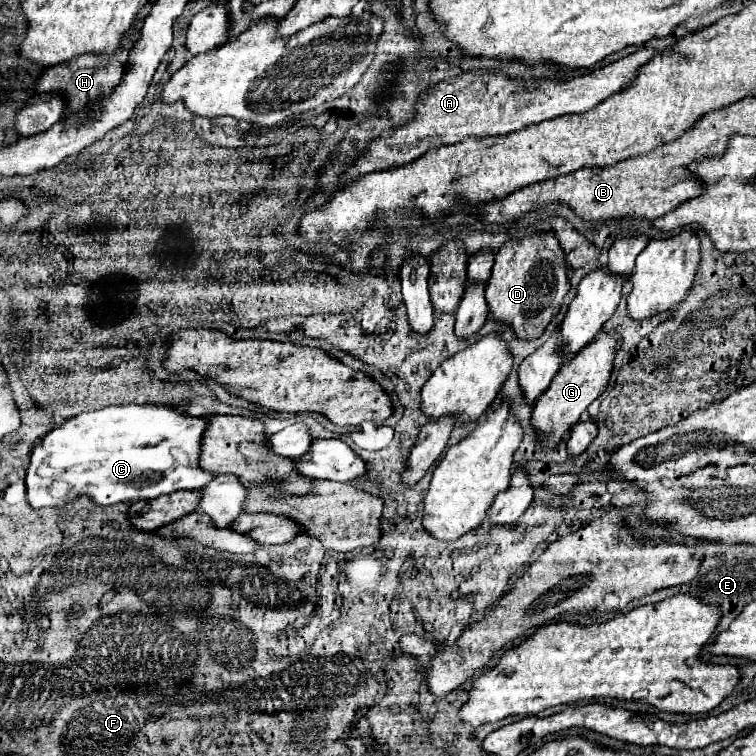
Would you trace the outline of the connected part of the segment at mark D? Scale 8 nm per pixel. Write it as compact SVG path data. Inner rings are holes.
M541 233L521 241L509 239L495 253L495 265L485 285L491 317L501 325L509 325L521 341L541 337L545 327L559 313L563 297L569 291L567 271L565 253L553 233Z

